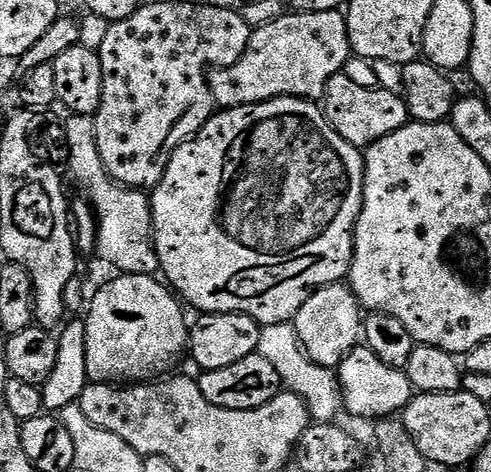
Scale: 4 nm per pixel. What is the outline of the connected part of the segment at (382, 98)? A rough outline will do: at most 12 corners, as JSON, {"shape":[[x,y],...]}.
{"shape":[[330,77],[322,110],[361,149],[410,122],[403,94]]}

